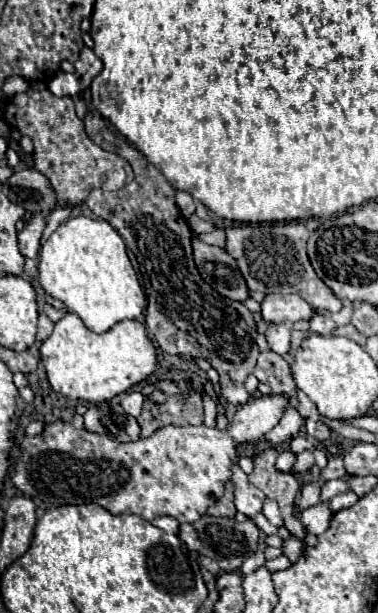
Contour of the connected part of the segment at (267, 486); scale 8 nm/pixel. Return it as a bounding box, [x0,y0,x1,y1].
[249,447,307,539]

